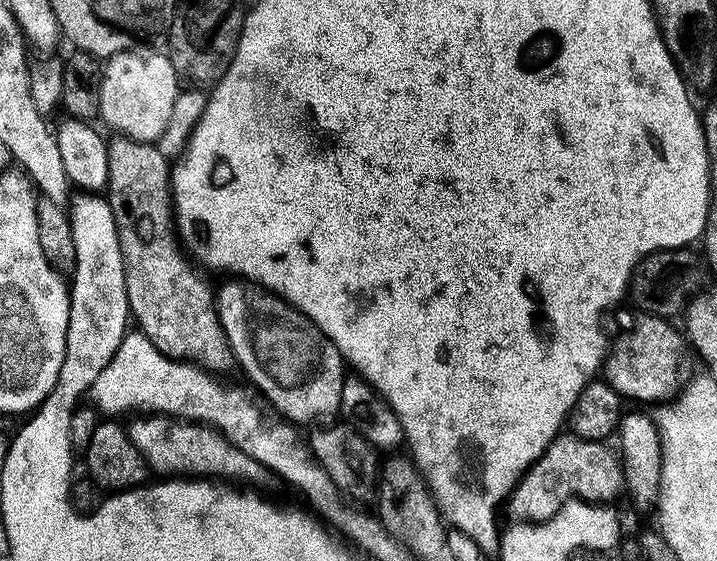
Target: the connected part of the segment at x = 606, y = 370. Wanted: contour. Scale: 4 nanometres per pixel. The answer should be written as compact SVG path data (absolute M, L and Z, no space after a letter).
M644 314L641 317L641 320L617 344L615 341L611 345L602 365L602 376L621 398L628 399L629 396L632 400L646 400L652 404L651 406L656 406L679 396L680 389L688 385L688 381L694 375L694 369L692 369L694 352L686 343L685 333L679 327L676 329L671 319L651 314Z

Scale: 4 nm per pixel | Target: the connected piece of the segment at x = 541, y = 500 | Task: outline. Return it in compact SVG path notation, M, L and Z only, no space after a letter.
M575 434L557 435L552 445L536 460L529 468L527 474L516 485L515 491L510 497L512 512L517 521L548 521L552 516L558 514L561 507L568 501L578 499L591 502L612 502L620 491L626 488L626 471L622 463L622 456L615 447L607 448L607 443L599 440L583 440Z

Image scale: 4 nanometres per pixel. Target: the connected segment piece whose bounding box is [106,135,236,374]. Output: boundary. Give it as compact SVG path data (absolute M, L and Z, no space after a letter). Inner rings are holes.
M124 135L109 139L106 199L113 211L114 225L121 242L129 313L135 323L137 320L139 331L151 340L158 351L169 358L189 361L212 374L220 374L232 368L234 370L235 358L217 314L214 288L200 277L201 269L194 263L178 235L172 206L170 160L156 148L155 143L132 140Z

